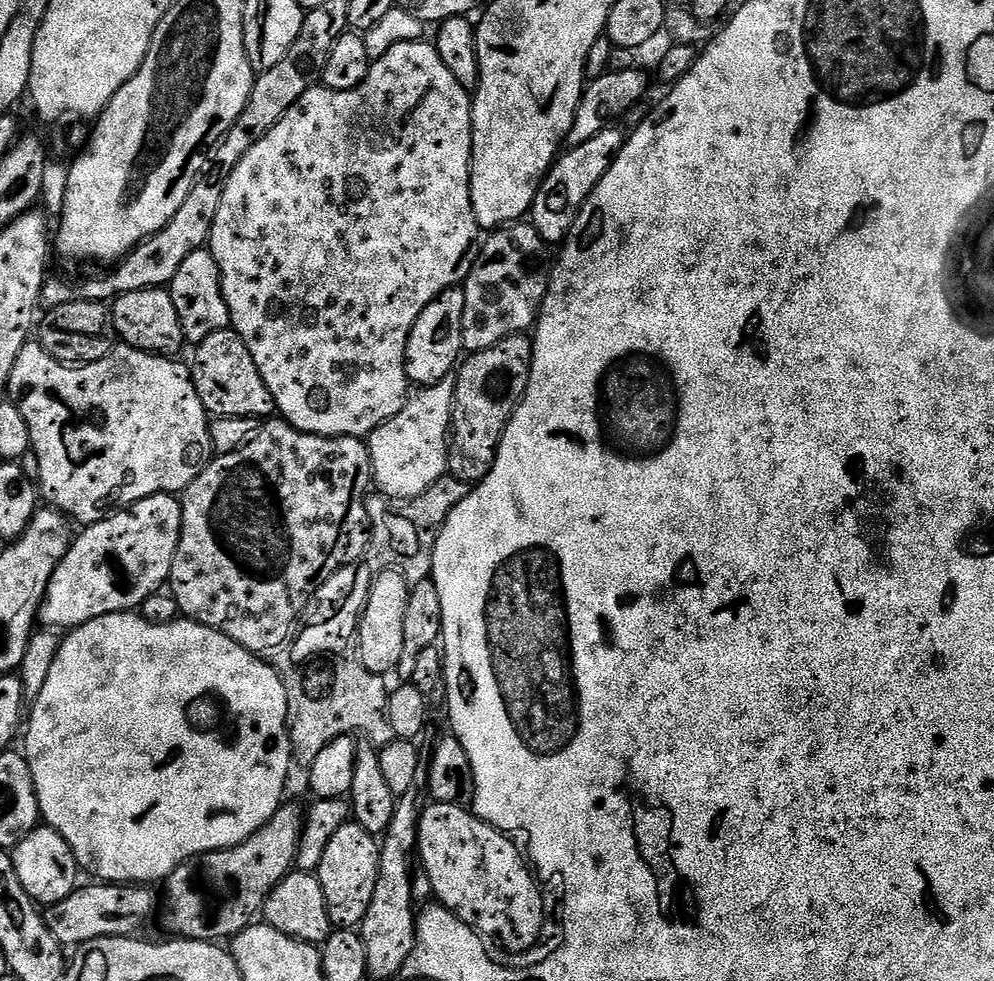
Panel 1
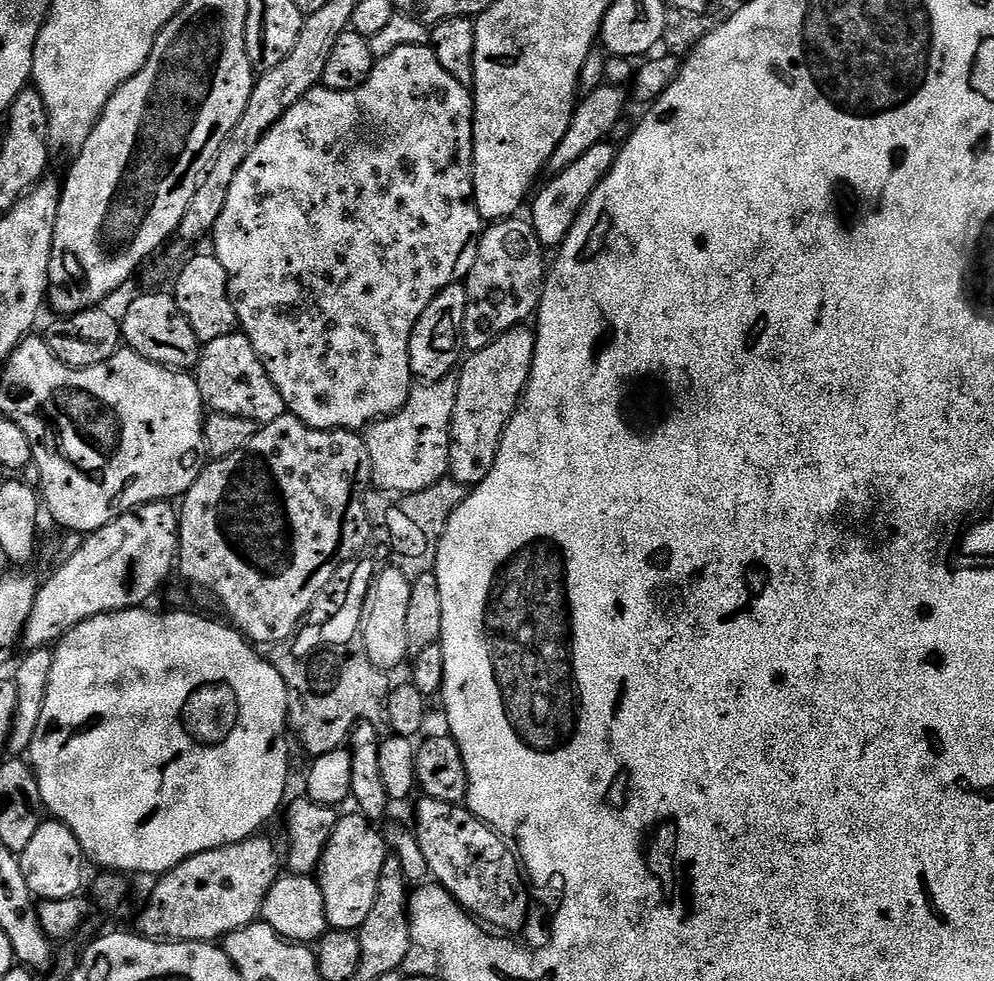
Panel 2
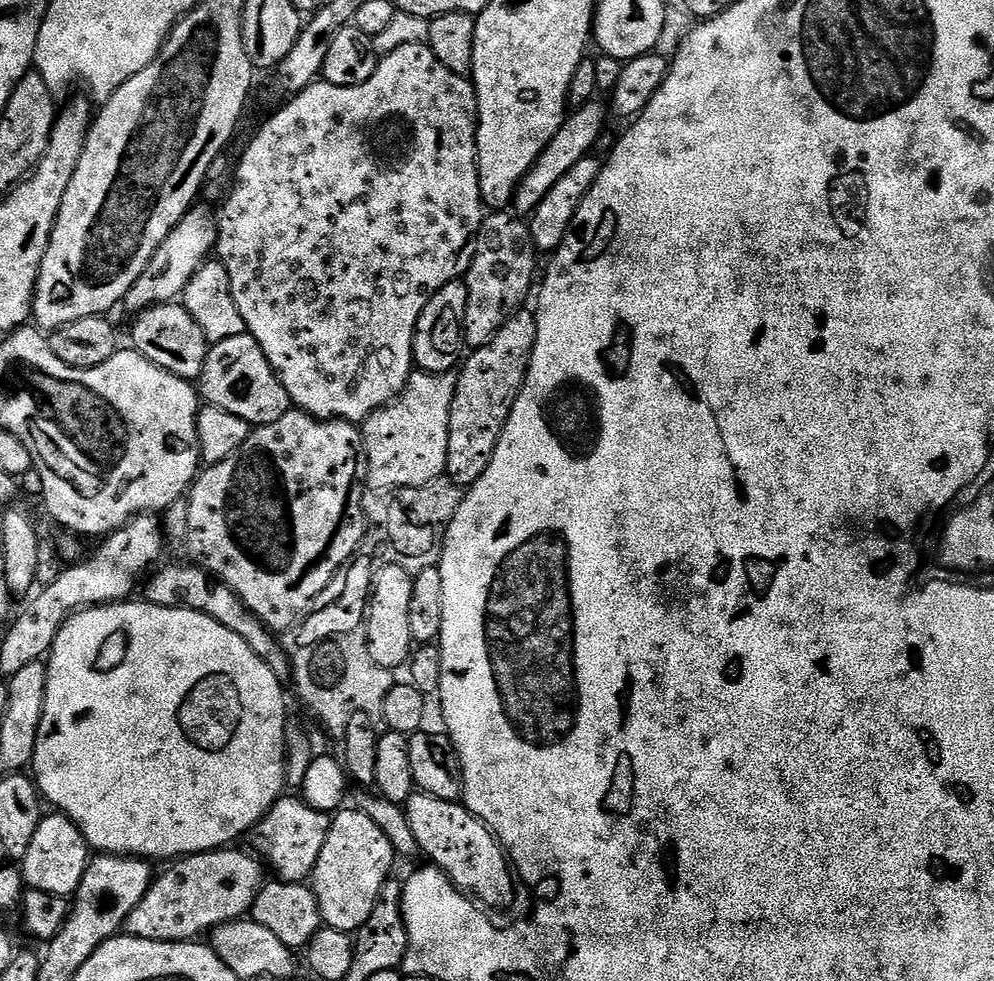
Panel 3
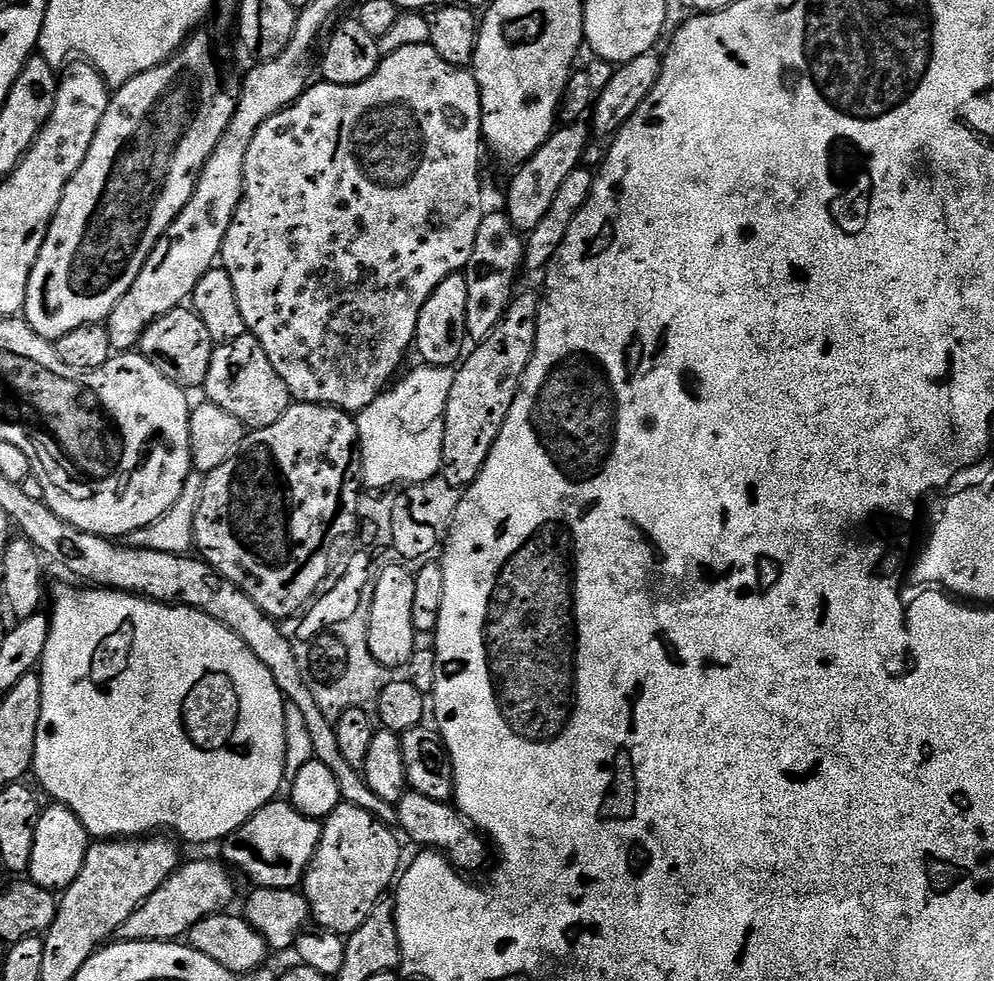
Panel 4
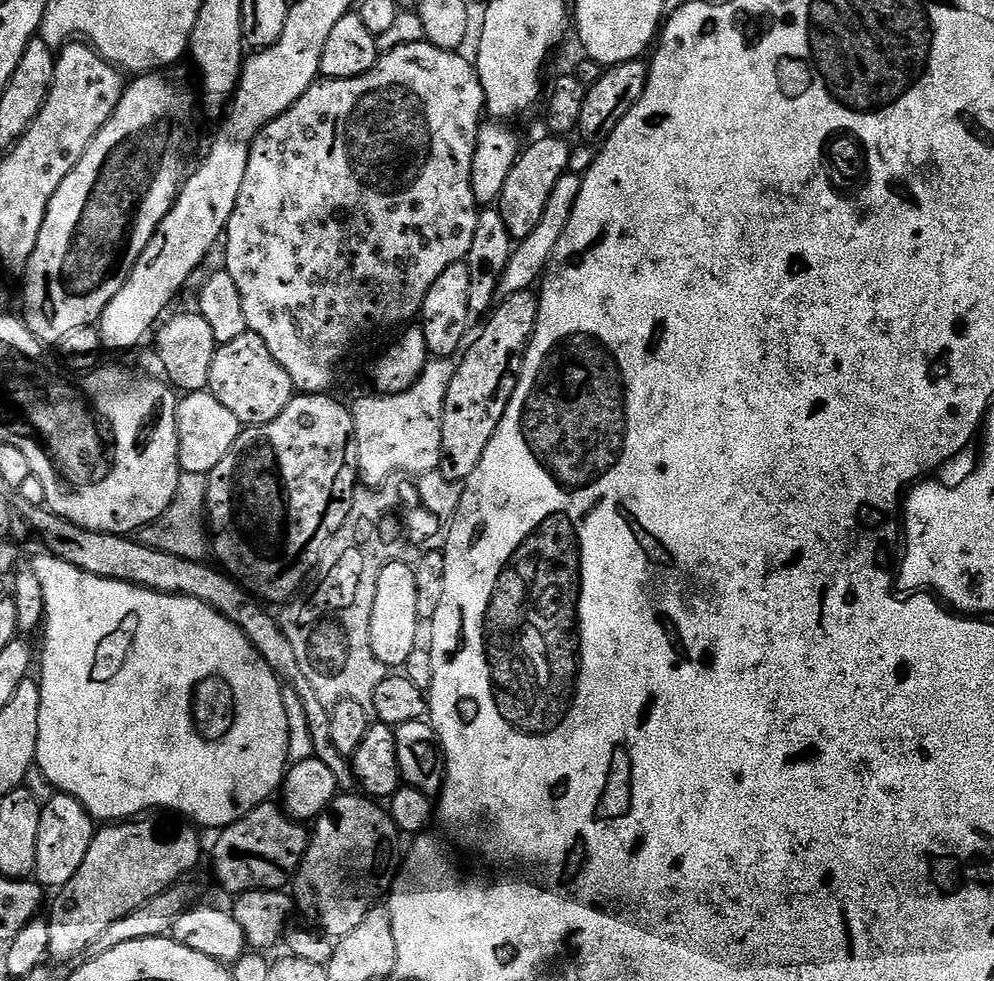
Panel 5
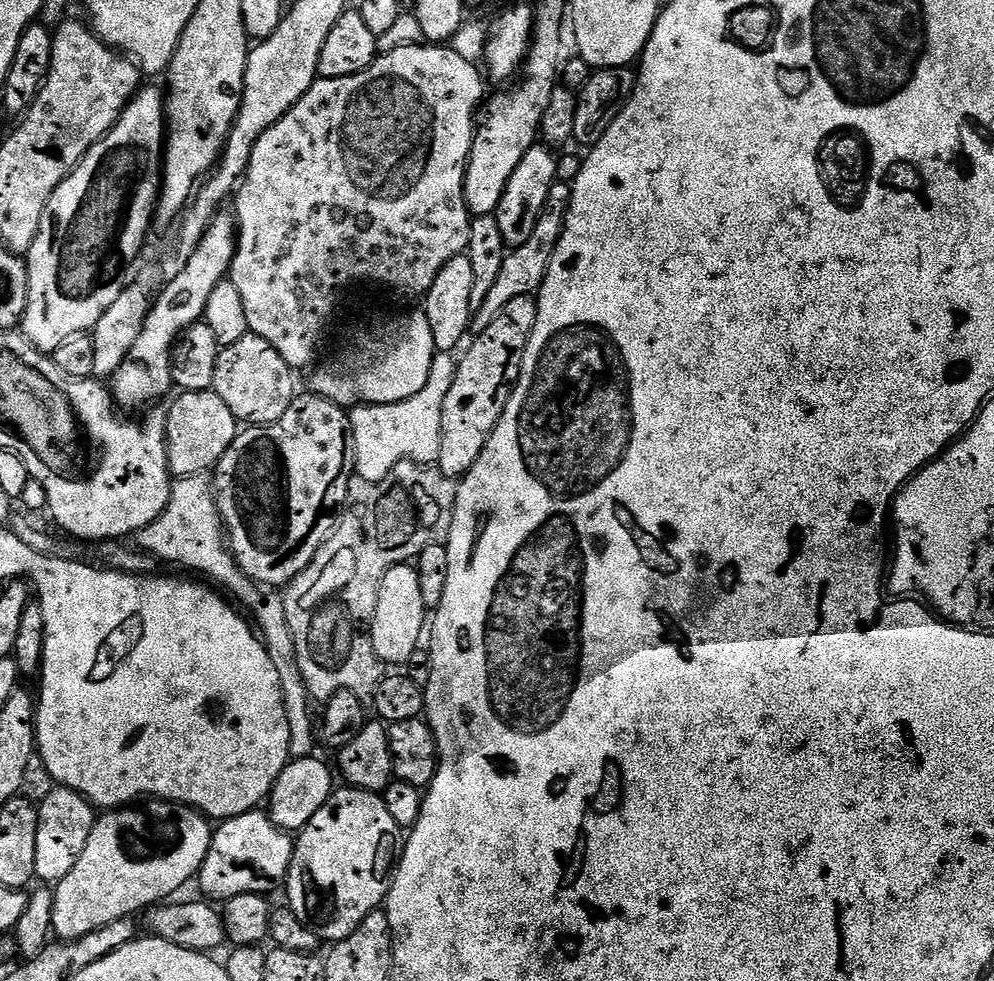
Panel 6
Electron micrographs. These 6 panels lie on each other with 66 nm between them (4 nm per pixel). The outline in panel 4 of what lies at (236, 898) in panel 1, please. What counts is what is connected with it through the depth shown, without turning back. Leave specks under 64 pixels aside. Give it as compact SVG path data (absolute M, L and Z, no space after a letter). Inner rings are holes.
M219 859L216 860L181 863L170 878L166 878L166 882L162 882L162 886L138 906L126 922L122 922L119 939L124 942L176 942L187 937L188 931L202 918L223 913L227 909L224 907L236 896L236 884L232 881L233 873Z

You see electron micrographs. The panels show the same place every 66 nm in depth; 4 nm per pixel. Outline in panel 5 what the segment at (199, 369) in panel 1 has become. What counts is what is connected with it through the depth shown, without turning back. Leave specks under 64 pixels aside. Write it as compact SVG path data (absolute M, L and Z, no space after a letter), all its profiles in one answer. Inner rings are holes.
M249 331L244 332L242 338L234 338L234 342L226 342L217 347L214 366L210 366L210 382L207 391L212 392L214 398L218 398L218 402L222 402L222 406L226 406L226 410L230 410L230 414L234 414L234 418L238 418L244 426L274 422L274 418L278 418L278 414L286 410L294 395L290 374L286 374L286 370L282 370L282 366L274 362L274 354L270 354L266 342L262 342L258 334Z

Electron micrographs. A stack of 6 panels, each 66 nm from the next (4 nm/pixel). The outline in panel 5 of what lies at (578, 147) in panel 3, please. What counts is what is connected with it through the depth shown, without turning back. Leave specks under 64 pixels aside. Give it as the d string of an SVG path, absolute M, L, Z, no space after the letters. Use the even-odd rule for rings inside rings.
M544 134L541 140L525 147L516 157L510 175L506 178L506 186L502 186L502 194L498 201L498 211L510 230L513 241L519 242L530 238L538 222L542 222L542 210L546 210L546 202L550 202L550 190L554 190L554 182L569 171L568 163L572 160L572 152L568 149L567 139Z

